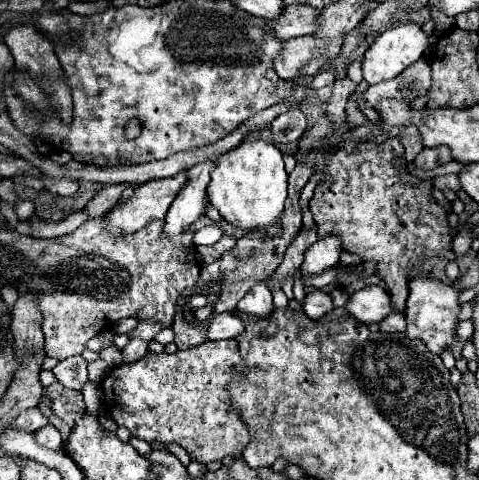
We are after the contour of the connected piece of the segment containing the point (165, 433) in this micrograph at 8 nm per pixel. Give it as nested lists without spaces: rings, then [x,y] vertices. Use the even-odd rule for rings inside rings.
[[[235,339],[205,341],[191,349],[179,349],[173,355],[149,351],[141,361],[133,365],[117,365],[111,369],[111,373],[101,383],[103,403],[117,425],[127,427],[131,435],[141,437],[149,443],[177,443],[191,455],[191,459],[211,463],[227,455],[241,455],[249,443],[249,431],[241,417],[237,417],[227,397],[227,385],[237,373],[245,373],[245,365],[241,361]]]

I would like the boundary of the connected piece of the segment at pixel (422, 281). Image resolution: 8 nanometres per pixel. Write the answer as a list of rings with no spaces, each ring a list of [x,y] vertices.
[[[417,275],[409,281],[409,315],[407,319],[407,335],[413,339],[425,341],[425,345],[439,353],[445,347],[451,347],[455,331],[457,331],[457,315],[459,315],[459,289],[439,283],[439,279],[431,275]]]

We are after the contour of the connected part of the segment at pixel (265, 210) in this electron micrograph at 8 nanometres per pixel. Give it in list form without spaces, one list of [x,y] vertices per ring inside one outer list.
[[[245,137],[235,149],[219,157],[217,167],[211,173],[207,197],[221,217],[239,229],[263,229],[269,235],[281,233],[277,219],[287,197],[287,173],[281,151],[269,141]]]

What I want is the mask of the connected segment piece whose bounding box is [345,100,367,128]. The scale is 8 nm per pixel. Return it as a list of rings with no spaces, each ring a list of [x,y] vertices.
[[[348,100],[345,111],[349,115],[350,123],[353,128],[367,124],[365,115],[356,109],[356,103],[352,100]]]

